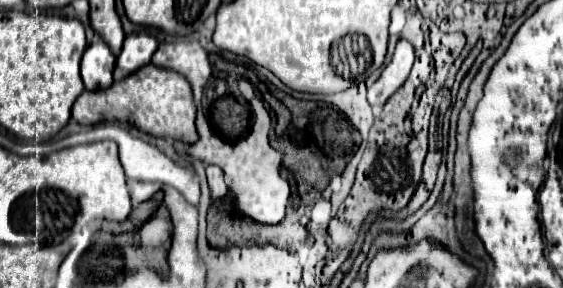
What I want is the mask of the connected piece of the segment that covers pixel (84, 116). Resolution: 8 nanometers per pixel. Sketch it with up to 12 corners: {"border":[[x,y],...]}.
{"border":[[151,63],[83,91],[71,117],[197,141],[189,81]]}

